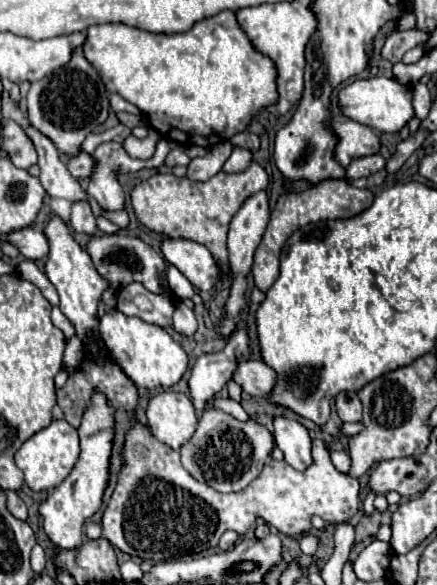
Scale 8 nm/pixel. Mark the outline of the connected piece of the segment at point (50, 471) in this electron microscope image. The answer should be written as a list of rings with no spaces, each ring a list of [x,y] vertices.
[[[52,420],[48,428],[36,432],[20,446],[20,450],[16,452],[16,466],[24,472],[24,480],[34,492],[48,492],[68,476],[78,460],[78,452],[78,430],[66,420]]]

